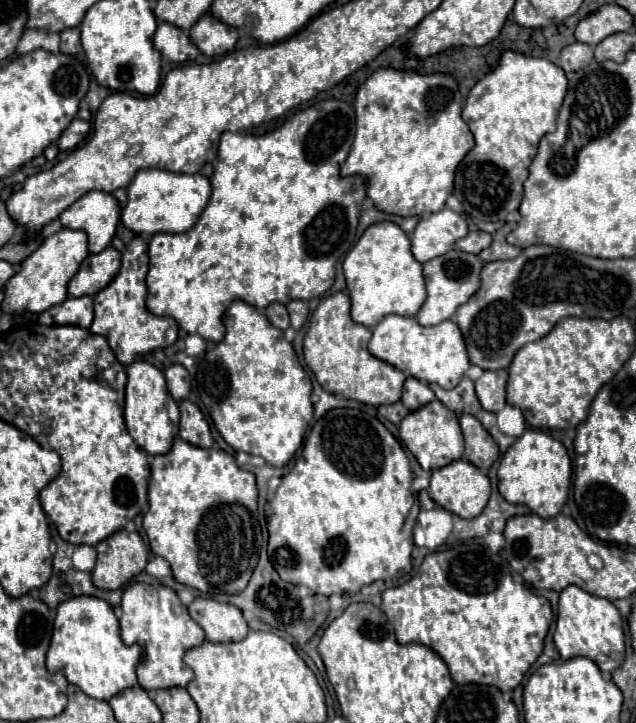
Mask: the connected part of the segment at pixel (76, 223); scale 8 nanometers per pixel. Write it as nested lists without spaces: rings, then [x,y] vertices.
[[[104,191],[86,193],[60,215],[62,227],[86,231],[90,253],[100,253],[110,245],[118,221],[120,203],[114,195]]]

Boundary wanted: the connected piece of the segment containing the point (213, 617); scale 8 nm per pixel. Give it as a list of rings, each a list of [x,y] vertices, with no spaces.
[[[196,597],[188,605],[190,617],[204,629],[208,641],[240,641],[248,633],[242,611],[212,597]]]

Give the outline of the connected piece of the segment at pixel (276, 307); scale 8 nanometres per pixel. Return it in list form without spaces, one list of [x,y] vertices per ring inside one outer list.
[[[270,303],[266,309],[264,309],[264,313],[266,313],[266,317],[270,319],[270,323],[274,325],[274,327],[278,327],[278,329],[286,329],[286,327],[290,327],[290,317],[288,317],[288,309],[286,309],[286,305],[282,305],[282,303]]]

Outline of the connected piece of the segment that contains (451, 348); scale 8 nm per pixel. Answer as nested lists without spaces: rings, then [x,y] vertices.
[[[388,315],[374,327],[368,351],[374,357],[398,367],[404,375],[418,377],[426,383],[438,383],[442,389],[454,389],[464,371],[470,367],[462,333],[450,319],[434,327],[422,327],[414,317]]]

